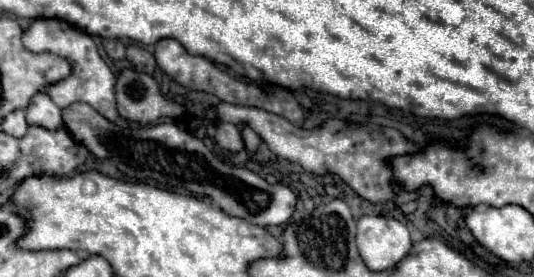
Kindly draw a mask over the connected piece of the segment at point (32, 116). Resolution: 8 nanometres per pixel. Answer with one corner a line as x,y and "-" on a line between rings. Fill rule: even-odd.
36,93
24,111
26,111
28,125
40,125
46,129
64,127
60,107
46,93

